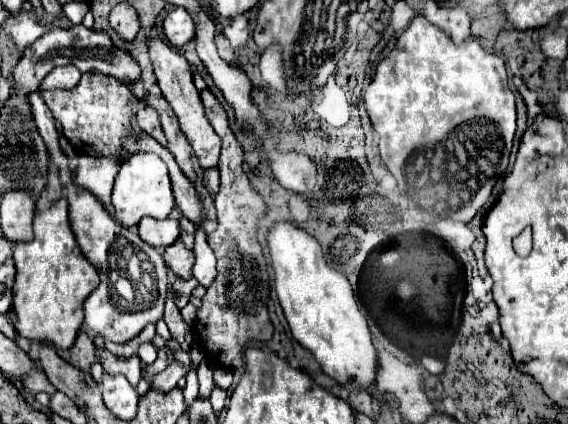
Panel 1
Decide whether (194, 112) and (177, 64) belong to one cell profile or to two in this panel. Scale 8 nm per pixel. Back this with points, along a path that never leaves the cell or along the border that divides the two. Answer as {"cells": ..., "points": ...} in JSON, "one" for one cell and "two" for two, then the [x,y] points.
{"cells":"one","points":[[186,88]]}

